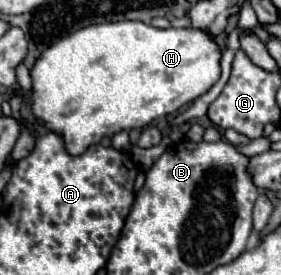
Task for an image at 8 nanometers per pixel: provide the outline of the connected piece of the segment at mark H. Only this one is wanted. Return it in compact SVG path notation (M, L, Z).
M141 21L89 25L53 43L37 57L29 71L31 95L27 101L33 117L41 121L47 131L61 133L67 153L81 155L91 145L101 143L103 137L113 137L125 129L143 129L207 93L219 79L219 59L221 51L217 43L199 29L155 29Z

